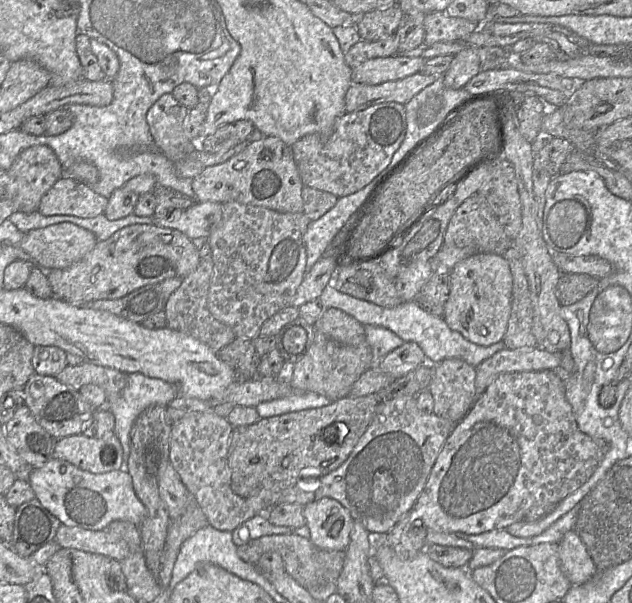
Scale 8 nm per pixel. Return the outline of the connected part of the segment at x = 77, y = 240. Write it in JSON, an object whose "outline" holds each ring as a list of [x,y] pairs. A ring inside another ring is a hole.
{"outline":[[[62,222],[28,231],[24,234],[20,247],[31,257],[29,262],[33,262],[35,266],[49,271],[71,266],[90,252],[97,242],[98,240],[91,231],[70,222]]]}

